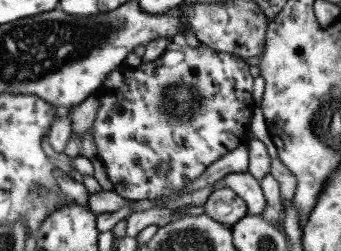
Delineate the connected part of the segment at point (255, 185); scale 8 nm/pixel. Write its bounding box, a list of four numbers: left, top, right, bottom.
[216,171,267,215]

